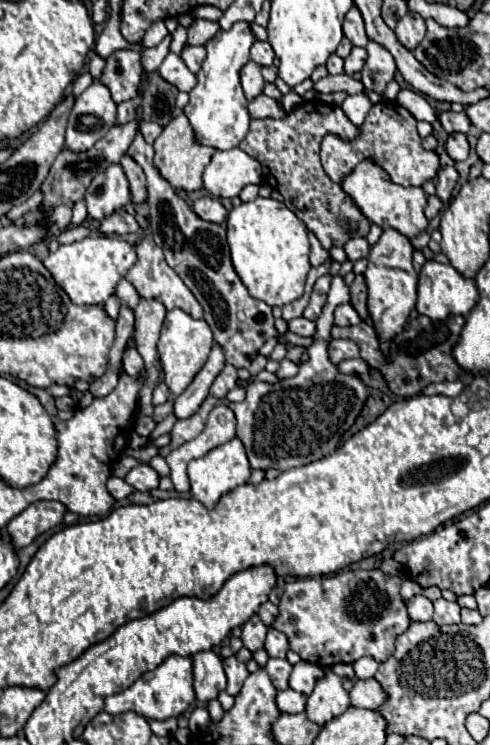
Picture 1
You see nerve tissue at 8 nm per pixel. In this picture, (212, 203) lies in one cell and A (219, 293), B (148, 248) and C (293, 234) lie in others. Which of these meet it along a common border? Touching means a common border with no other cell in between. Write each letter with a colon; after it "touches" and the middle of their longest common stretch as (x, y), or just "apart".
A: touches (202, 218)
B: apart
C: touches (227, 216)

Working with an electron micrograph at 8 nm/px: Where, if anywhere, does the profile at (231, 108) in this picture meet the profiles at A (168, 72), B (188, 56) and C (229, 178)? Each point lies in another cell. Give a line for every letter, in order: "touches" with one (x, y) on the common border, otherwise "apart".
A: touches (196, 82)
B: touches (203, 59)
C: touches (227, 149)

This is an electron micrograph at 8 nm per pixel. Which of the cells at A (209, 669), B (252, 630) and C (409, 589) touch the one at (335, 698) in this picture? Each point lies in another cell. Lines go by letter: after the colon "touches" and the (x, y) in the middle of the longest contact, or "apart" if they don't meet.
A: apart
B: apart
C: apart

